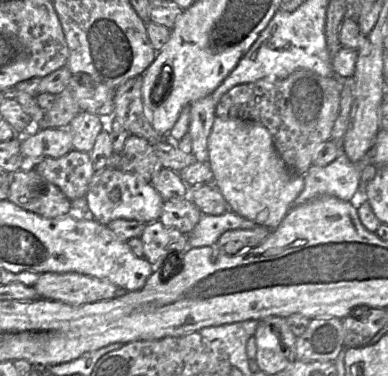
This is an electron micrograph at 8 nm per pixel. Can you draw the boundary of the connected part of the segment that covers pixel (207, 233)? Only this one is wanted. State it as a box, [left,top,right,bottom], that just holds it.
[187,210,256,248]

